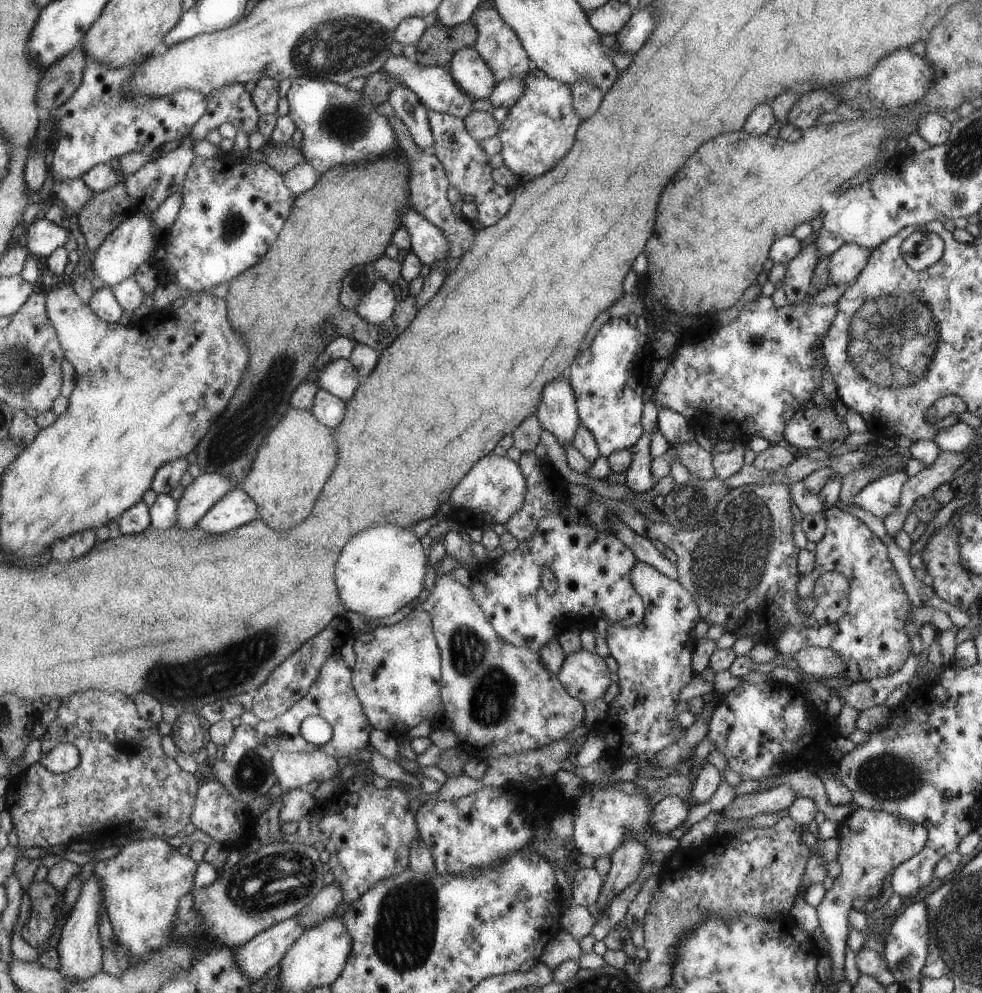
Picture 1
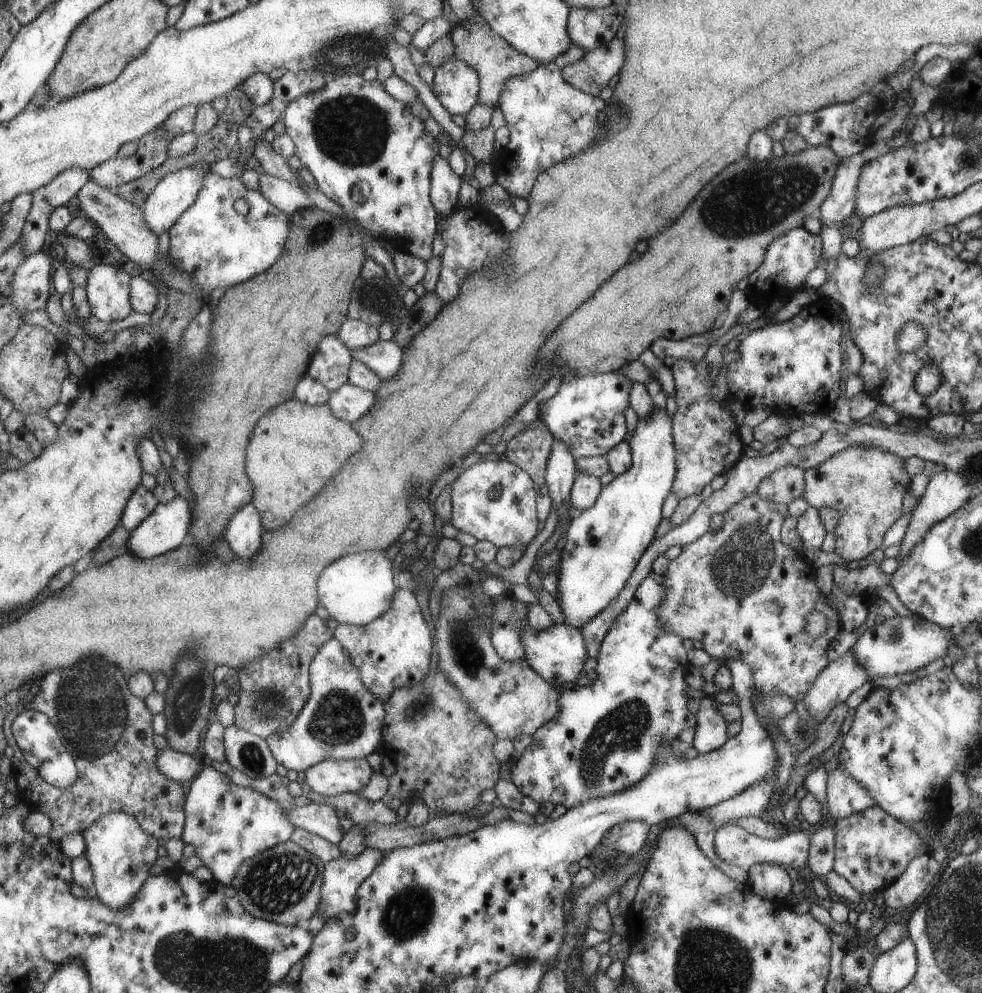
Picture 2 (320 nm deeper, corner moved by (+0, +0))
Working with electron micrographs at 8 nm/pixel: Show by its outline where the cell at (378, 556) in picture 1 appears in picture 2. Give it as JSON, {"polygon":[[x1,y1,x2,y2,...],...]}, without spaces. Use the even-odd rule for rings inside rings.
{"polygon":[[365,550,347,554,323,568,318,578,318,600,331,619,339,624,363,626,387,612,394,599,391,562,383,550]]}

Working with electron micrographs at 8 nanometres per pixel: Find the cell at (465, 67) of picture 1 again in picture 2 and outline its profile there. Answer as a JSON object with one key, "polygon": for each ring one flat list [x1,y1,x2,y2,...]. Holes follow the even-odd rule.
{"polygon":[[454,57,435,69,431,82,431,91,449,115,466,115,478,103,478,88,478,73]]}

